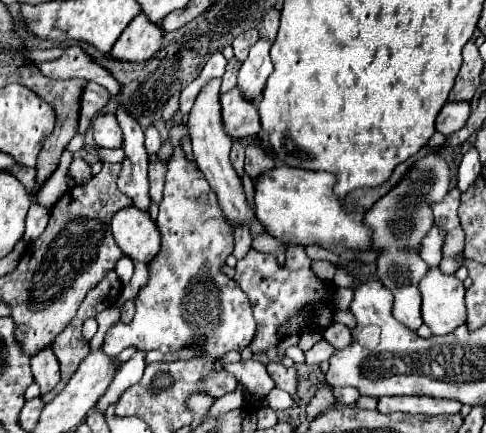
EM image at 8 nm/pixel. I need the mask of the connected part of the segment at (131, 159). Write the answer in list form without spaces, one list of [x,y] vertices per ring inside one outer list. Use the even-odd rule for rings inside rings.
[[[117,107],[117,121],[123,129],[123,149],[125,161],[119,173],[119,189],[121,193],[133,199],[133,205],[139,209],[149,207],[149,181],[147,181],[147,153],[143,145],[143,129],[137,125],[137,119],[129,115],[129,111],[121,111]]]

